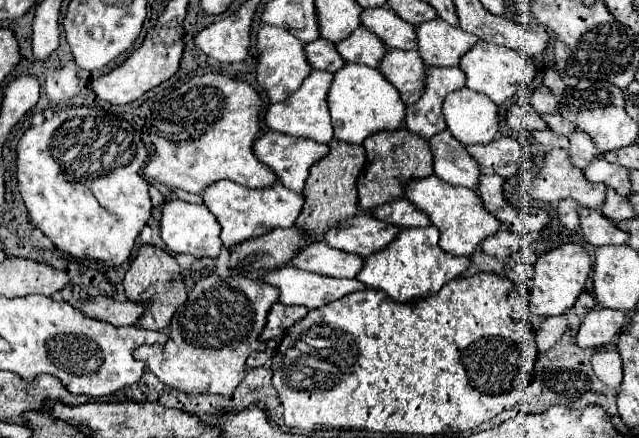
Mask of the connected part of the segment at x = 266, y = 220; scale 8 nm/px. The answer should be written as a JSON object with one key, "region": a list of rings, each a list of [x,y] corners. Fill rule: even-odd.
{"region":[[[217,181],[203,191],[203,201],[223,227],[221,235],[225,249],[235,249],[243,241],[261,237],[263,233],[269,233],[277,227],[293,227],[303,207],[303,195],[283,187],[281,183],[265,189],[249,189],[233,181]]]}

